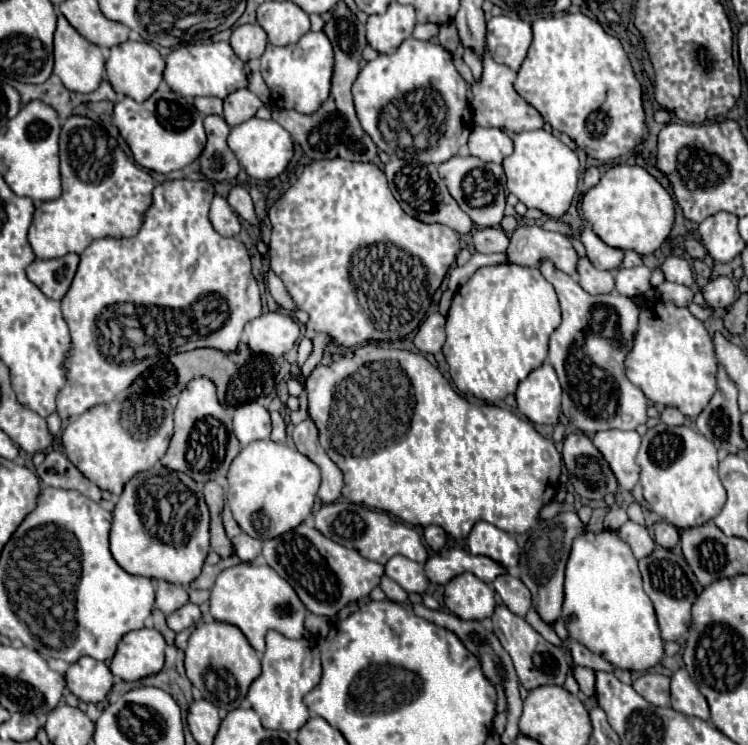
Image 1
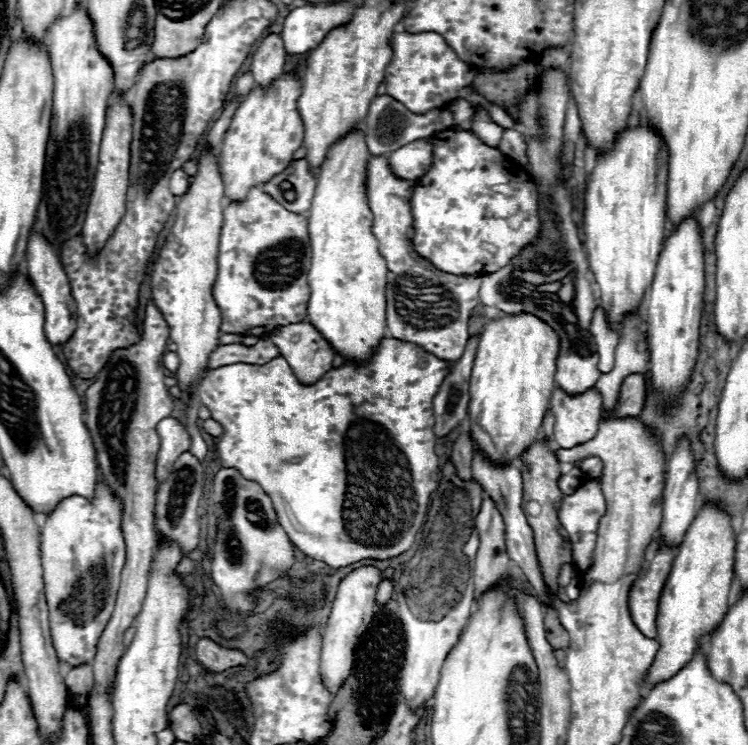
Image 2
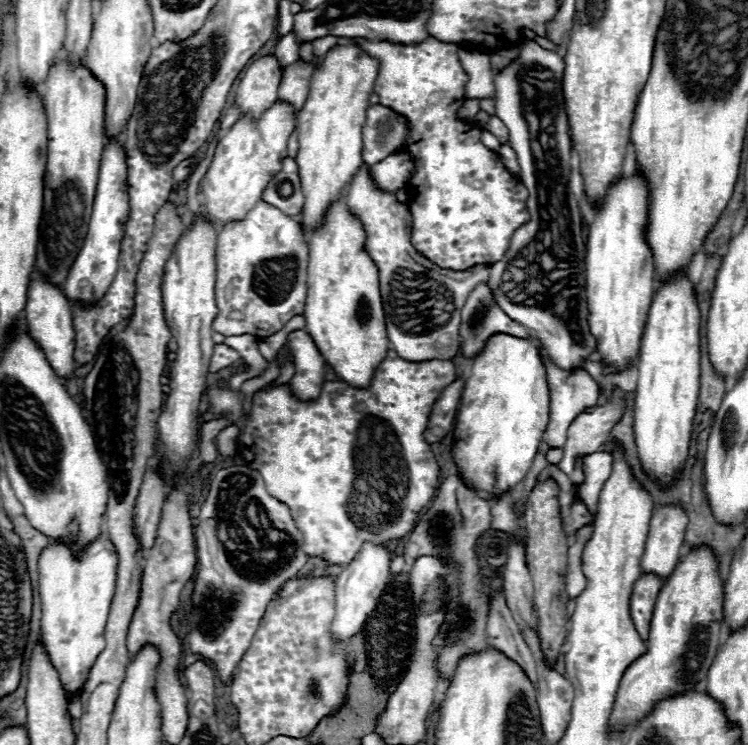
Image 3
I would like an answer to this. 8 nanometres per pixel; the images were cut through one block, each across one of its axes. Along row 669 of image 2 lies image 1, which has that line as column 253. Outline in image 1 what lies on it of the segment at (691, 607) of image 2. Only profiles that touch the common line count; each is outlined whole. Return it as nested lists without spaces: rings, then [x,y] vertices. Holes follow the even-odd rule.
[[[202,622],[194,628],[188,640],[186,676],[208,702],[230,712],[240,708],[248,694],[248,686],[260,676],[260,658],[236,626],[222,622]]]

